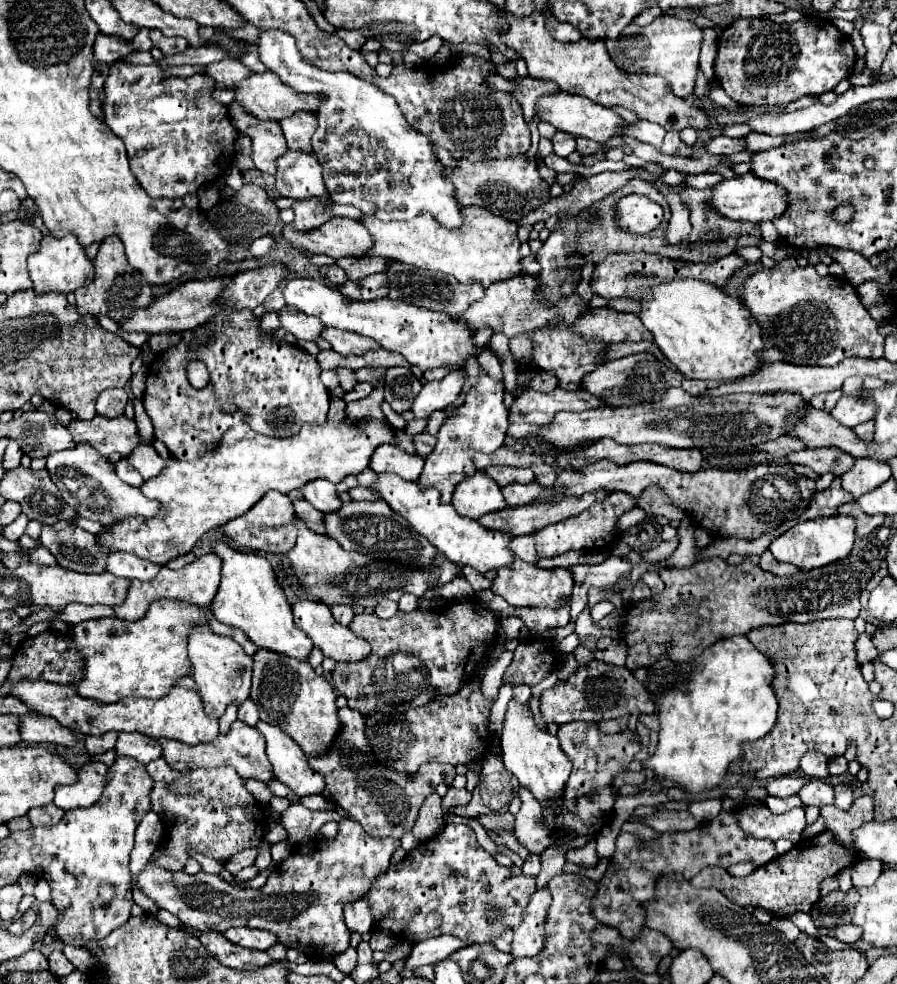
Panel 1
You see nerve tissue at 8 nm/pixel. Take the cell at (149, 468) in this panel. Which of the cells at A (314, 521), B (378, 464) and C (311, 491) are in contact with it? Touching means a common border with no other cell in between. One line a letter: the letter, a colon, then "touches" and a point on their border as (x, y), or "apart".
A: apart
B: apart
C: apart

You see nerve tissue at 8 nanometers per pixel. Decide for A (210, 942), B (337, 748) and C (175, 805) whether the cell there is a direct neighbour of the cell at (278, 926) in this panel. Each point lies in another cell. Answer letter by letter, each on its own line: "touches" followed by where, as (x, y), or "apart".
A: touches (212, 930)
B: touches (371, 834)
C: touches (165, 868)

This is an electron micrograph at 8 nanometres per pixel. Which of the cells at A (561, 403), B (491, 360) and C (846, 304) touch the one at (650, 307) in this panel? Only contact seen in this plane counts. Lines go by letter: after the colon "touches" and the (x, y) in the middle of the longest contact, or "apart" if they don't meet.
A: apart
B: apart
C: touches (757, 324)

